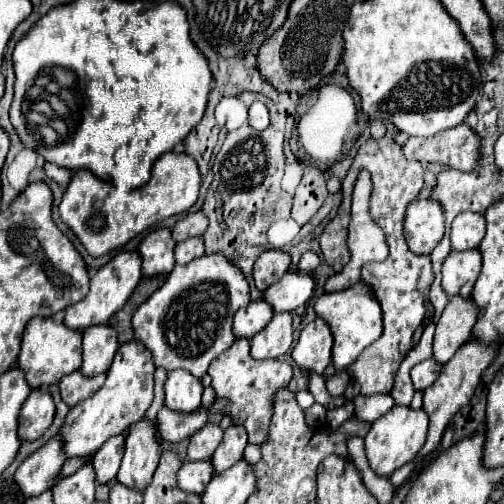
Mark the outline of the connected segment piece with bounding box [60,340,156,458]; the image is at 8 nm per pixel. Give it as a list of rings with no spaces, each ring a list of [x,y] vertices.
[[[126,342],[118,348],[114,364],[108,370],[108,378],[104,382],[104,386],[90,396],[88,400],[76,404],[70,414],[66,416],[64,426],[60,428],[60,434],[64,436],[64,448],[66,454],[70,458],[74,456],[86,456],[86,454],[94,454],[108,438],[124,434],[134,422],[138,422],[148,406],[152,404],[152,374],[154,374],[156,366],[154,360],[150,356],[150,350],[138,342]]]

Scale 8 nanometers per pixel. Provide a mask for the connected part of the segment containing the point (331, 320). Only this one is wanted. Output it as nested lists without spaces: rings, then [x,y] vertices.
[[[358,282],[346,290],[340,292],[328,292],[320,296],[314,302],[314,310],[318,316],[322,316],[334,336],[334,346],[332,346],[332,366],[336,372],[346,370],[360,354],[364,348],[368,348],[378,336],[382,334],[382,310],[378,300],[374,298],[374,292],[370,292],[370,286],[364,282]]]

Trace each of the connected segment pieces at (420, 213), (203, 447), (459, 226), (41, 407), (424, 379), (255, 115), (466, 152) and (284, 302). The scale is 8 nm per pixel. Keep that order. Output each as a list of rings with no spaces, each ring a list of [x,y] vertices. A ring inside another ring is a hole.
[[[414,198],[406,208],[404,236],[414,254],[430,254],[444,236],[444,208],[436,200]]]
[[[208,422],[204,428],[200,428],[192,438],[186,452],[188,460],[208,460],[218,444],[222,442],[222,428],[218,424]]]
[[[474,212],[458,214],[452,222],[452,228],[450,228],[452,250],[478,248],[480,240],[484,238],[484,232],[486,232],[484,216],[478,216]]]
[[[40,388],[32,390],[20,412],[20,426],[18,426],[20,440],[40,438],[52,426],[54,414],[56,414],[56,406],[52,394]]]
[[[426,358],[420,364],[416,364],[410,372],[414,390],[426,390],[430,384],[434,384],[434,380],[440,376],[440,370],[442,364],[438,364],[434,358]]]
[[[254,102],[250,106],[250,126],[254,130],[264,130],[268,126],[268,108],[262,102]]]
[[[468,124],[450,128],[432,138],[410,138],[402,148],[408,160],[446,164],[462,172],[474,170],[480,160],[480,136]]]
[[[290,270],[280,282],[264,292],[264,300],[270,302],[274,312],[294,312],[310,300],[314,286],[316,282],[308,272]]]

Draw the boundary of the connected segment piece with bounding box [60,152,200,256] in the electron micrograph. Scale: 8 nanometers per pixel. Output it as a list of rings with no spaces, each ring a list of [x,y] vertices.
[[[176,152],[162,154],[154,162],[148,184],[134,190],[118,190],[114,184],[106,184],[82,168],[72,174],[72,180],[60,202],[60,216],[92,256],[104,256],[124,246],[130,238],[144,232],[152,224],[190,210],[198,198],[198,190],[200,172],[196,160]]]

